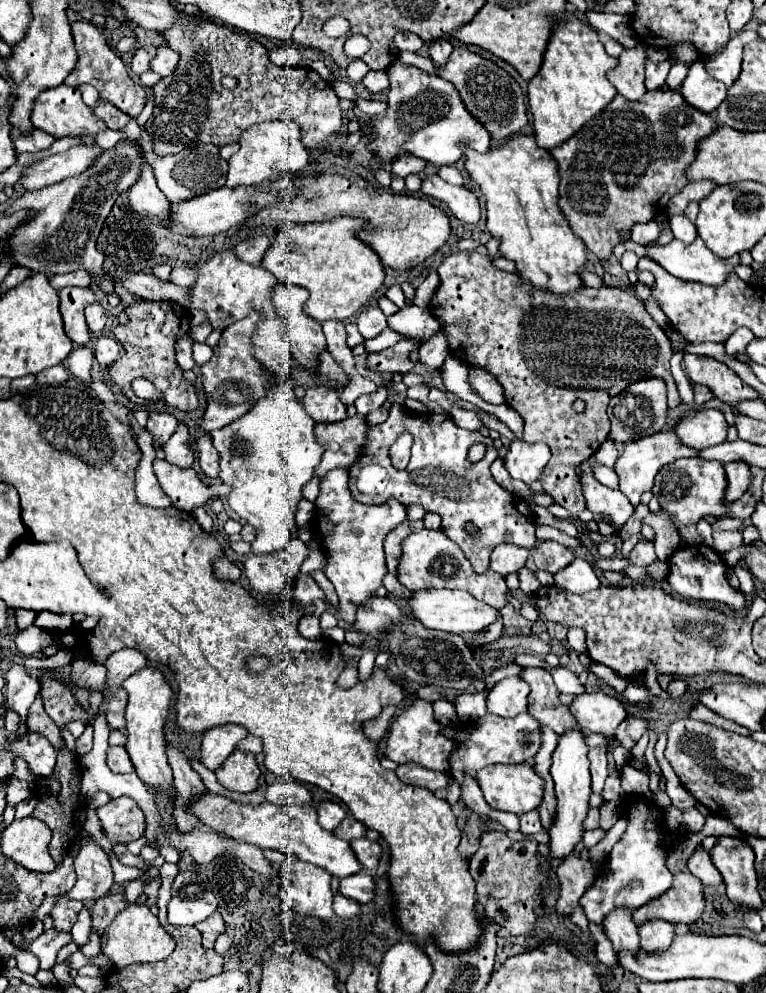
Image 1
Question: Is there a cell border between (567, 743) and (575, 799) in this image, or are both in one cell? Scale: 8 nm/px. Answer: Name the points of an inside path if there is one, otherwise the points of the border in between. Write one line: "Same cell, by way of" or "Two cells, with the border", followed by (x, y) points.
Same cell, by way of (569, 795)

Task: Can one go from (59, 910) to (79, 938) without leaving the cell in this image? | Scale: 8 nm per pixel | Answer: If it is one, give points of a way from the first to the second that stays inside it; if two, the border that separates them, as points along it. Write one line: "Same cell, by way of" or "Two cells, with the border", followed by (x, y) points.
Two cells, with the border (70, 933), (72, 931), (72, 928), (74, 927), (74, 924), (76, 923), (78, 914), (85, 907)

